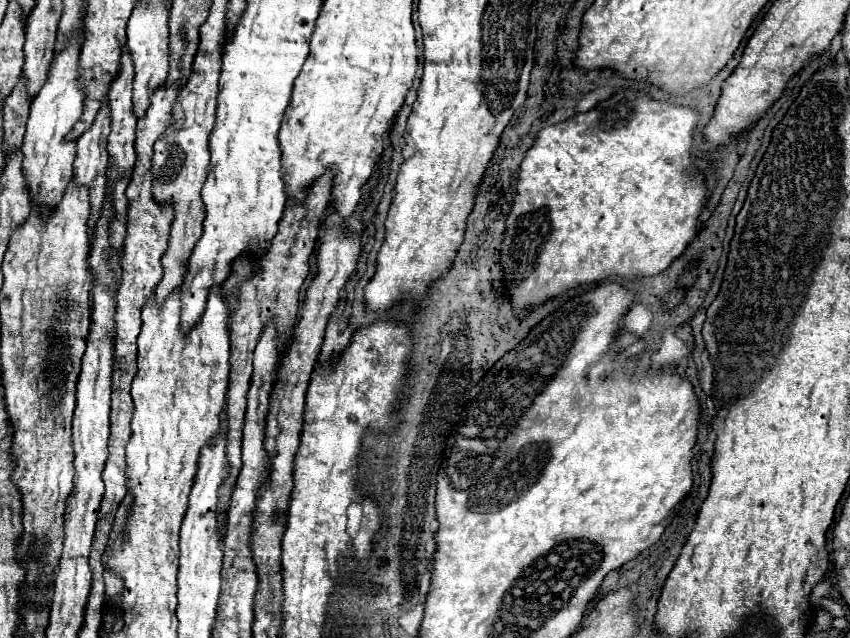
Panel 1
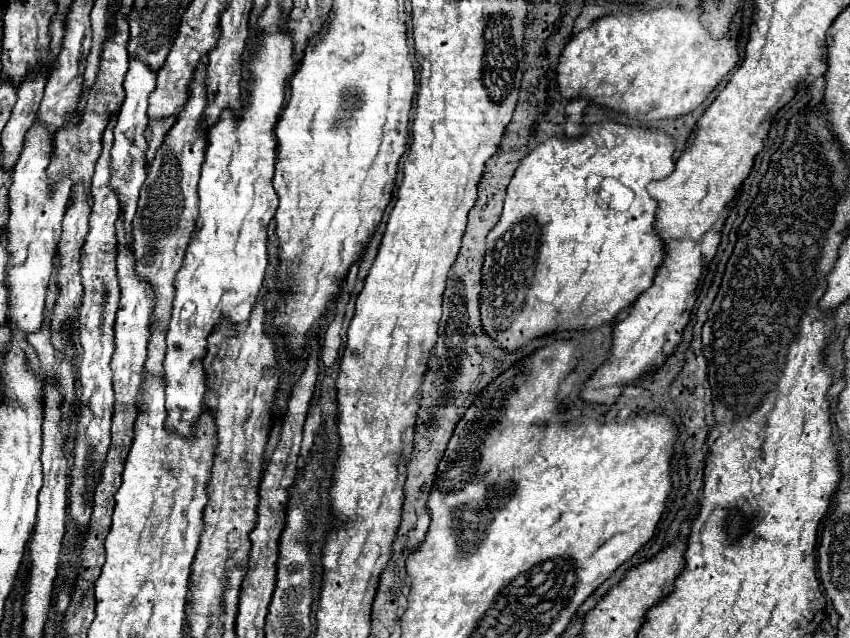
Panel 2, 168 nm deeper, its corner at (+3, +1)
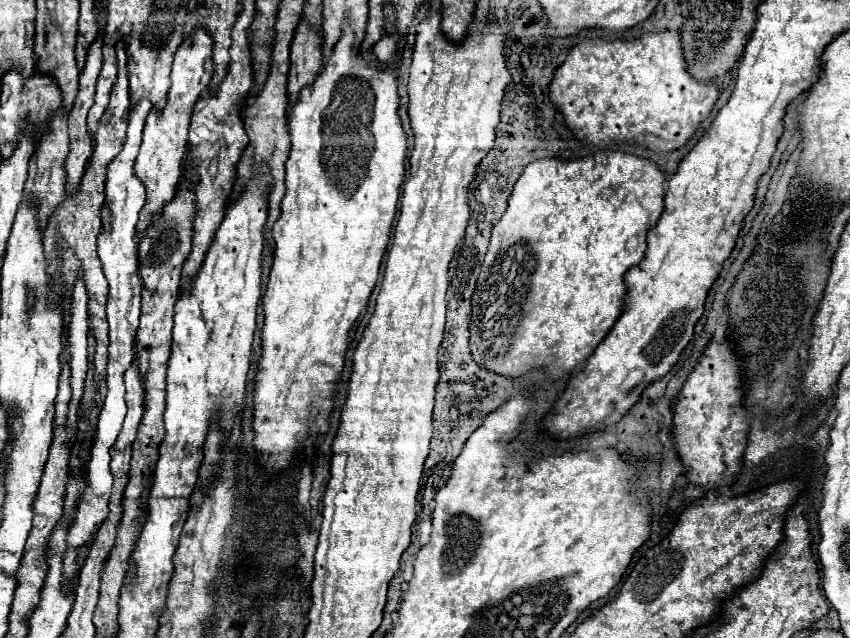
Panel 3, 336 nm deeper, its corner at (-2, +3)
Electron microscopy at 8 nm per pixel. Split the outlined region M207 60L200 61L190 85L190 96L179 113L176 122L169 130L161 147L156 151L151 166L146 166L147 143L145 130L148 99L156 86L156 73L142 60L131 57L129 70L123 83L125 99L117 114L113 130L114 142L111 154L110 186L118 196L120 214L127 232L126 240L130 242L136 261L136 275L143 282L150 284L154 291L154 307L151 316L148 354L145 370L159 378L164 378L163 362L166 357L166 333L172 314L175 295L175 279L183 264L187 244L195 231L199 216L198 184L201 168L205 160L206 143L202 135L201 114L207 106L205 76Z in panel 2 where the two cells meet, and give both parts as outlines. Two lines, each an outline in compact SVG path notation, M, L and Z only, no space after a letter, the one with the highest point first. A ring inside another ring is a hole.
M135 57L130 58L129 70L127 70L125 82L123 83L126 97L116 116L117 122L113 130L114 142L110 151L110 186L115 195L118 196L118 199L120 199L120 214L127 232L127 242L132 240L132 221L135 212L137 212L140 190L147 176L147 143L144 134L149 122L149 118L147 118L148 99L151 92L155 89L156 79L156 73L152 71L152 68L144 64L142 60L138 60Z
M207 60L200 61L190 85L190 96L169 130L161 147L156 151L147 176L140 190L137 212L132 221L130 247L136 261L136 275L150 284L154 291L154 307L151 316L148 354L145 370L164 378L163 362L166 357L166 333L172 314L175 295L175 279L183 264L187 244L195 231L199 216L198 184L205 160L206 143L202 135L201 114L207 106L205 76Z

